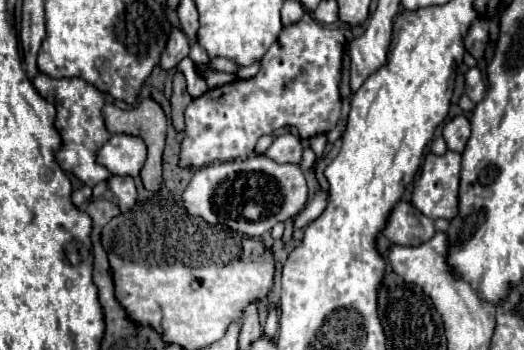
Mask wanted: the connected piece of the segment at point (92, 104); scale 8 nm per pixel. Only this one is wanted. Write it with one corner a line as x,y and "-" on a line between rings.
44,73
34,77
34,87
38,93
56,107
56,127
62,135
62,147
56,153
56,161
64,171
74,173
84,185
94,187
100,181
108,179
110,173
106,167
96,163
96,155
100,147
112,137
112,133
106,129
104,119
102,119
102,105
104,105
104,95
84,79
52,79

